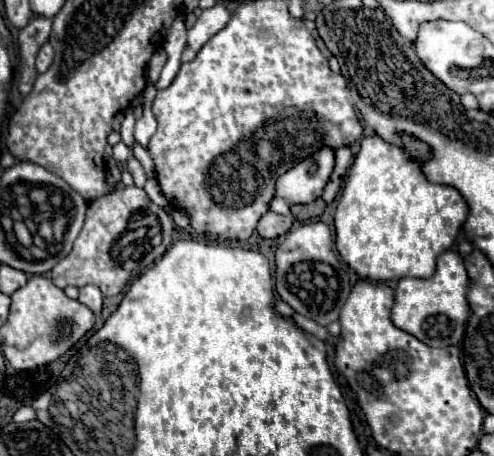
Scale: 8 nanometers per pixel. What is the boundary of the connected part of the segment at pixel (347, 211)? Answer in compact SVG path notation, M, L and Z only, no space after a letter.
M406 133L401 138L401 147L377 135L361 141L335 211L337 251L363 279L431 277L437 257L455 245L469 213L455 187L429 183L423 175L421 163L431 157L428 145Z

